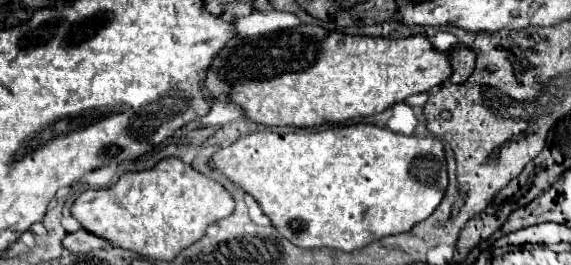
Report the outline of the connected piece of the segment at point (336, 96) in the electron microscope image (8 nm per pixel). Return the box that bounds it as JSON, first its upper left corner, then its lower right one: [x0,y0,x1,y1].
[204,25,452,127]

